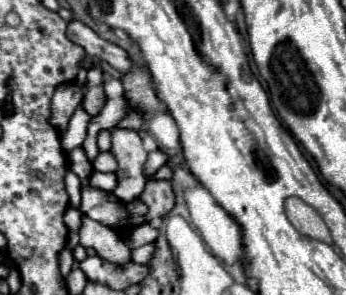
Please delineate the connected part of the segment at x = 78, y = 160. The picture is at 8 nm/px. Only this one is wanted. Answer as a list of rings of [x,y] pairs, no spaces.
[[[82,147],[72,149],[72,153],[70,153],[70,167],[82,179],[82,185],[86,185],[86,177],[92,173],[92,165],[88,163],[86,153],[84,153]]]

